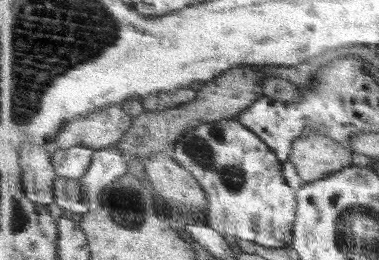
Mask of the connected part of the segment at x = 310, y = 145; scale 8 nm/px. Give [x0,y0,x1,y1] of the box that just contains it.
[289,133,353,183]

